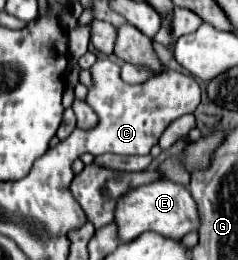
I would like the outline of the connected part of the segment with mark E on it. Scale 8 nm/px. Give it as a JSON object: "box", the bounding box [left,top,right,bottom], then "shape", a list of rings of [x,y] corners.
{"box":[114,179,198,243],"shape":[[[160,179],[136,189],[130,189],[116,201],[114,209],[114,223],[118,227],[118,239],[122,243],[128,243],[136,239],[144,231],[154,231],[158,235],[170,237],[170,239],[182,239],[188,231],[198,229],[198,211],[196,203],[190,195],[190,191],[184,185],[172,183],[168,179]]]}

